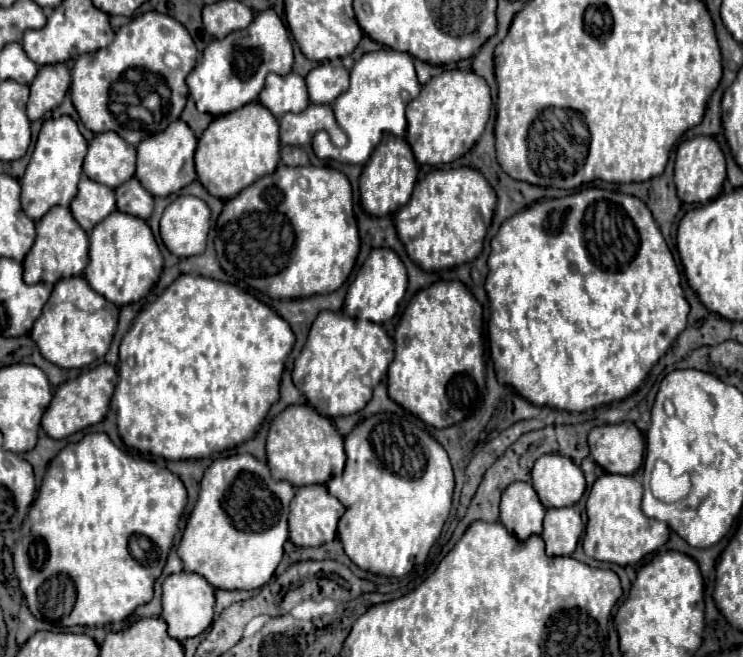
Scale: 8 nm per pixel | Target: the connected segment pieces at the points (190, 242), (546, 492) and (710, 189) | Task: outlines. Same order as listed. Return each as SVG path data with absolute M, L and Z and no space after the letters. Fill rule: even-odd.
M179 195L161 217L161 239L177 257L201 255L205 251L211 209L195 195Z
M549 453L535 461L531 471L533 487L543 507L569 507L575 505L587 487L585 475L571 457Z
M699 135L689 141L683 141L677 147L677 159L675 159L675 185L677 195L685 203L707 203L715 199L725 183L727 171L725 171L725 155L719 147L719 143L713 137Z

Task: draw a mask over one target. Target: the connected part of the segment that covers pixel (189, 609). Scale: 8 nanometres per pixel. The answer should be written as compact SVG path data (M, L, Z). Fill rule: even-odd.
M191 571L173 573L163 581L161 591L163 591L161 617L167 621L171 637L175 637L177 641L197 637L211 625L213 613L215 613L215 587L209 585L201 575Z

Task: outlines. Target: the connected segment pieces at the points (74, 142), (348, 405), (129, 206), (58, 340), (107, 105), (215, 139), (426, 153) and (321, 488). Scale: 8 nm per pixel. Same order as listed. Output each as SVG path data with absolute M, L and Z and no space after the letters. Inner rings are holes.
M61 115L55 119L47 119L39 131L35 151L31 161L21 177L21 205L27 217L39 221L47 209L55 205L69 205L77 195L77 185L83 173L83 157L87 153L87 141L79 133L77 123L69 115Z
M321 311L293 367L293 383L319 415L339 417L357 413L373 397L373 389L393 361L395 345L387 331L373 321L359 321L343 311Z
M131 177L121 187L117 187L115 193L117 193L119 211L149 219L149 215L153 211L153 195L147 193L147 189L143 189L143 185L139 185L139 181L135 177Z
M77 275L55 283L55 293L51 293L39 321L35 321L31 337L37 343L41 355L57 367L85 367L107 353L117 327L117 317L119 307L95 293L87 279Z
M157 11L143 13L127 25L123 25L109 47L77 57L75 67L71 70L71 101L87 129L91 129L93 133L115 131L131 145L137 145L143 137L161 133L171 121L179 119L187 103L185 77L195 67L197 55L199 51L189 31L177 19Z
M253 101L237 111L213 119L213 123L205 129L195 151L197 177L211 195L231 199L259 177L273 173L279 163L279 151L281 141L277 119L265 105Z
M445 71L423 85L419 97L407 105L407 143L419 163L443 165L465 155L479 139L491 115L489 85L475 71Z
M315 483L297 487L289 513L289 539L299 547L317 547L327 541L333 541L337 535L337 521L341 515L343 515L341 501L333 497L325 485Z

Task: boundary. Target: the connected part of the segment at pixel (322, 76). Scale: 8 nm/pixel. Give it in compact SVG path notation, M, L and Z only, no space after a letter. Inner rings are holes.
M325 61L305 77L311 103L333 103L349 85L349 71L343 65Z

